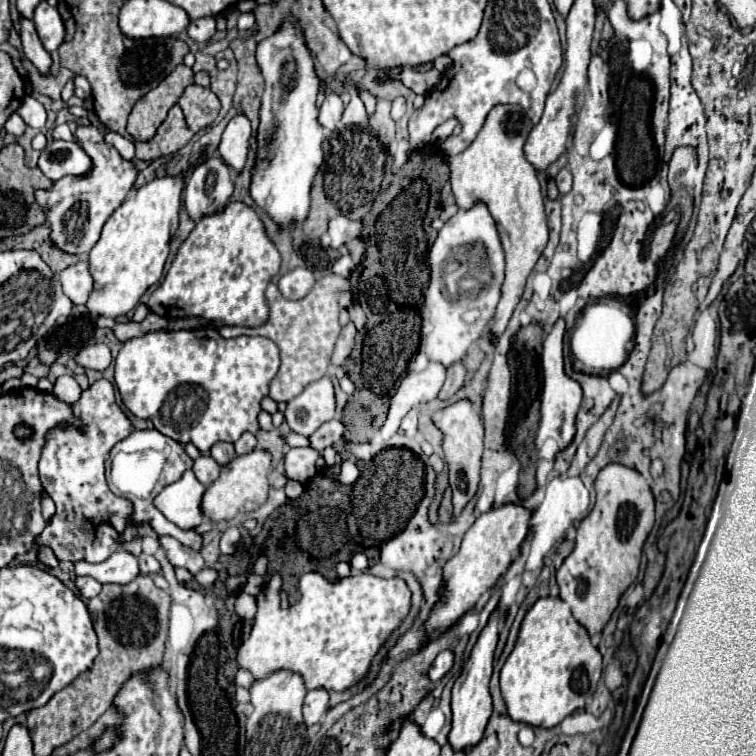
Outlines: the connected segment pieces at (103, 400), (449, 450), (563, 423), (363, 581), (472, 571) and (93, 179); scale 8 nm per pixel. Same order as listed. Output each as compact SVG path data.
M106 379L96 381L88 389L82 391L80 399L72 405L74 415L82 421L80 427L74 425L56 425L48 431L46 443L40 455L40 481L44 489L50 493L50 497L56 503L56 513L46 523L40 537L36 537L36 545L50 547L58 561L88 561L88 563L102 563L110 557L120 545L122 545L122 533L132 523L132 501L114 495L108 489L106 483L106 455L110 453L112 445L128 437L132 433L132 421L126 417L126 413L116 405L114 385Z
M458 401L442 409L440 415L434 417L434 421L444 433L444 455L450 467L450 487L454 491L454 519L458 519L462 509L476 495L480 485L480 461L482 461L482 437L484 437L482 417L478 411L474 411L470 401Z
M560 317L552 331L546 335L544 339L544 349L542 349L542 371L544 371L544 391L542 391L542 419L540 419L540 429L538 429L538 437L536 437L536 447L542 445L544 439L554 437L560 445L560 449L564 449L570 439L574 437L574 421L576 421L576 413L582 401L582 389L580 383L574 381L572 377L566 375L564 371L564 331L566 331L566 323Z
M304 573L300 577L300 585L298 585L298 591L300 591L300 599L290 605L288 609L282 609L280 605L258 605L258 613L254 617L254 627L252 627L252 633L250 637L240 645L238 649L238 667L240 669L246 669L254 675L254 679L260 679L260 677L268 677L268 673L276 673L276 669L292 669L294 673L300 673L300 677L304 677L304 685L308 691L312 689L326 689L326 691L344 691L344 689L350 689L352 685L356 685L368 671L370 671L370 665L372 665L372 659L376 657L378 649L386 643L386 639L394 633L394 629L408 617L410 613L410 607L412 607L412 593L406 585L406 581L402 581L401 578L395 576L390 579L380 579L380 577L374 577L370 573L356 573L356 575L350 575L350 577L344 577L344 579L336 579L336 581L328 581L324 579L320 573Z
M506 503L502 507L492 507L476 519L476 523L464 535L460 551L444 567L446 587L442 589L442 601L436 603L426 623L426 633L430 635L430 639L436 639L438 633L454 625L458 617L472 609L476 601L496 585L500 575L508 571L512 555L520 551L520 545L528 535L530 517L532 509L526 509L520 503Z
M78 125L74 131L76 143L88 153L92 159L92 169L80 177L64 177L56 181L50 189L36 189L36 203L44 209L46 221L52 229L52 245L56 249L64 249L64 253L72 255L88 255L92 245L100 239L102 227L108 217L124 203L128 193L132 191L138 169L132 161L124 161L112 145L104 141L104 135L94 125Z

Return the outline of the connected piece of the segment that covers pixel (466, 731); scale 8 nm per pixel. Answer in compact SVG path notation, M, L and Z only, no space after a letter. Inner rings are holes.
M498 605L488 625L480 633L478 643L474 645L472 655L468 657L460 677L452 687L452 729L448 733L448 743L452 745L454 751L470 751L472 745L478 745L480 739L484 737L486 723L492 715L492 697L488 693L488 681L492 675L492 661L494 661L494 649L498 643L498 627L500 627L502 615L504 615L502 605Z

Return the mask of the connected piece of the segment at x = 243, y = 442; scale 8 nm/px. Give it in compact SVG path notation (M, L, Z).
M244 433L236 443L236 455L244 455L244 453L250 453L254 447L256 447L256 437L252 433Z

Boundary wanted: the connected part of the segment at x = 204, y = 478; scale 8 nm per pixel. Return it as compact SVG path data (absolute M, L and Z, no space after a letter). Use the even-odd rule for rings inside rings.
M200 455L196 461L194 461L194 473L196 473L196 479L200 481L200 483L204 483L204 485L210 485L212 481L216 481L218 479L218 475L220 475L220 465L216 463L216 459L214 457L204 457L204 455Z

